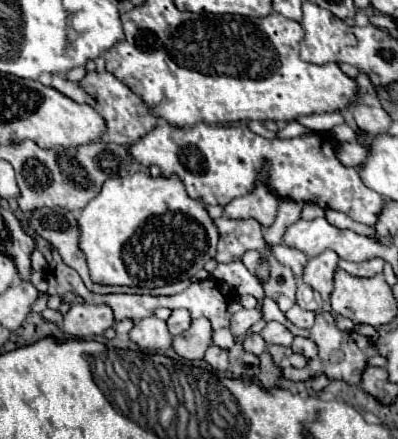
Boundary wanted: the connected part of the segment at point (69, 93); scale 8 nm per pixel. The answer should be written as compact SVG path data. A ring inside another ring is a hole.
M94 71L76 83L68 81L64 77L54 77L50 87L76 103L86 103L86 105L94 107L106 119L106 133L102 137L104 141L118 143L118 145L134 145L138 139L142 139L146 133L150 133L158 125L158 119L150 117L150 113L146 113L146 105L142 105L142 101L138 101L138 95L132 93L126 85L122 85L122 81L118 81L112 73Z

